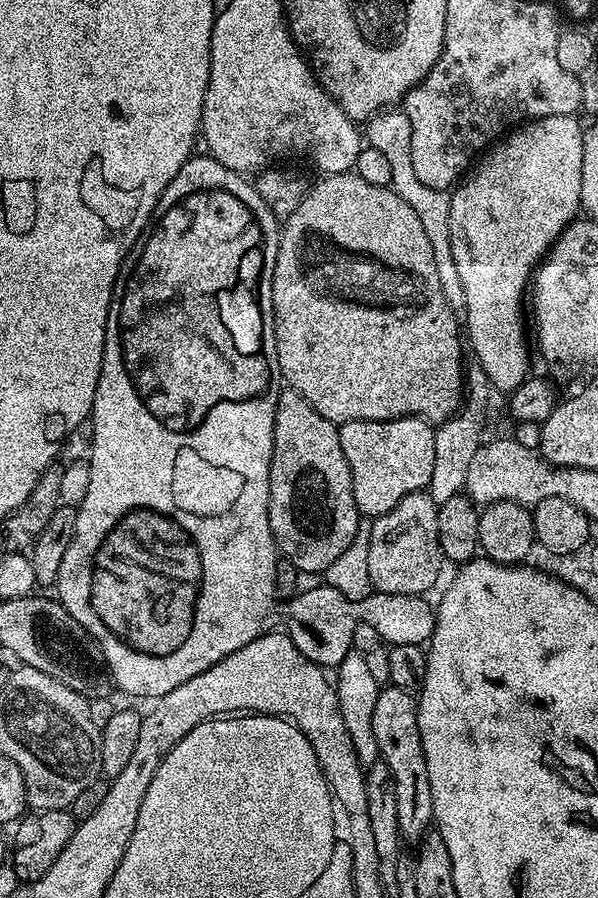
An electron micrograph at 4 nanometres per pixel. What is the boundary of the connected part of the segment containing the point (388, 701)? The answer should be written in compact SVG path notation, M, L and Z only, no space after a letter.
M395 686L381 687L378 702L374 705L374 738L378 742L380 760L388 765L394 778L394 794L398 798L398 826L405 841L419 841L425 832L433 827L432 795L430 794L430 774L426 770L426 754L422 750L422 734L418 730L417 697L413 693Z

